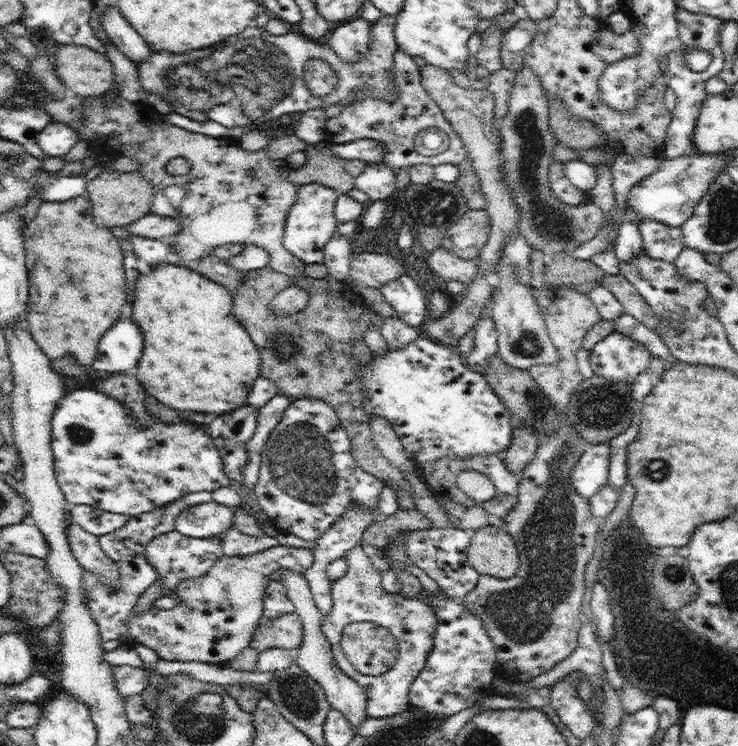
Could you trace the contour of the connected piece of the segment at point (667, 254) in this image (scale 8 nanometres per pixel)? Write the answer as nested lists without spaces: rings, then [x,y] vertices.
[[[640,219],[639,232],[650,258],[674,263],[685,248],[681,228],[671,227],[657,220]]]

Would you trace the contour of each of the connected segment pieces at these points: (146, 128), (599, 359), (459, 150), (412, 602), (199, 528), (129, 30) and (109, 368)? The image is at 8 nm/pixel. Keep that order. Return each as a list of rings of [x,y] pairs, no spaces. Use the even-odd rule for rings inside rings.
[[[120,96],[110,98],[86,97],[82,105],[82,127],[76,129],[78,140],[88,142],[93,150],[93,155],[98,159],[104,157],[117,159],[126,156],[138,161],[141,169],[138,172],[142,178],[149,180],[154,187],[155,197],[151,206],[151,213],[177,218],[182,226],[176,241],[172,244],[175,253],[179,256],[178,265],[190,266],[192,261],[198,262],[204,256],[212,254],[213,248],[226,244],[242,244],[244,246],[258,246],[265,248],[271,256],[269,266],[274,271],[284,273],[292,278],[302,276],[306,267],[305,262],[297,259],[286,247],[283,246],[285,220],[290,207],[294,204],[298,186],[288,181],[285,172],[290,172],[287,161],[284,159],[270,159],[266,153],[267,148],[259,151],[250,151],[242,147],[231,138],[212,138],[196,132],[188,132],[184,128],[172,126],[167,116],[162,116],[149,104],[143,102],[132,103]],[[183,157],[188,160],[192,169],[187,176],[172,176],[166,171],[166,166],[173,158]],[[175,184],[185,189],[185,197],[180,206],[176,207],[164,195],[164,188]]]
[[[610,333],[590,351],[596,376],[624,384],[634,384],[638,375],[649,368],[651,357],[647,348],[621,333]]]
[[[403,50],[395,52],[394,62],[391,68],[391,77],[398,90],[398,97],[394,102],[380,100],[380,97],[370,97],[359,104],[352,103],[340,116],[327,120],[326,130],[329,143],[345,144],[351,141],[364,139],[376,140],[384,146],[384,166],[397,171],[401,168],[410,168],[413,165],[426,162],[432,167],[440,164],[460,165],[467,159],[467,150],[452,128],[450,122],[444,117],[436,102],[430,98],[426,89],[421,83],[421,72],[412,59],[412,56],[406,54]],[[436,127],[450,137],[450,148],[432,157],[423,157],[414,151],[414,140],[420,133],[426,132],[426,129]]]
[[[361,543],[349,550],[344,558],[348,563],[346,574],[331,584],[333,608],[322,620],[322,632],[325,634],[332,653],[340,670],[352,677],[367,694],[366,714],[368,717],[387,718],[389,715],[400,715],[409,708],[409,690],[415,678],[425,667],[428,653],[434,649],[434,634],[436,632],[436,616],[434,610],[423,604],[419,599],[407,598],[400,593],[386,592],[382,588],[381,573],[374,569],[362,549]],[[360,621],[372,622],[387,628],[398,644],[398,658],[388,672],[378,676],[370,676],[356,671],[353,661],[341,650],[341,640],[344,628]]]
[[[210,501],[189,506],[174,519],[175,529],[184,536],[208,538],[220,535],[233,526],[232,508]]]
[[[108,6],[105,9],[101,26],[109,40],[135,64],[146,60],[153,53],[144,38],[128,24],[128,20],[124,20],[117,6]]]
[[[133,318],[119,319],[102,335],[92,367],[100,374],[136,374],[143,348],[144,337]]]

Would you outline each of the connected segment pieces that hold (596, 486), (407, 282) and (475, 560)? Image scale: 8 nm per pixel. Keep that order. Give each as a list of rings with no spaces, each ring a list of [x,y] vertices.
[[[590,443],[572,471],[571,483],[585,499],[599,492],[608,480],[610,443]]]
[[[404,274],[383,284],[380,290],[386,302],[398,312],[397,317],[419,329],[428,314],[429,303],[428,295],[422,292],[414,279]]]
[[[496,522],[471,533],[467,559],[480,575],[501,580],[513,578],[520,566],[515,540]]]

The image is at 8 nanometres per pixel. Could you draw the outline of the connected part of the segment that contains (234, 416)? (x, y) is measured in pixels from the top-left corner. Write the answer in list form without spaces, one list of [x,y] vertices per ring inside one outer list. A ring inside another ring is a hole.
[[[249,404],[228,414],[217,415],[205,425],[224,461],[231,488],[243,492],[243,470],[247,463],[247,444],[257,427],[258,411]]]

